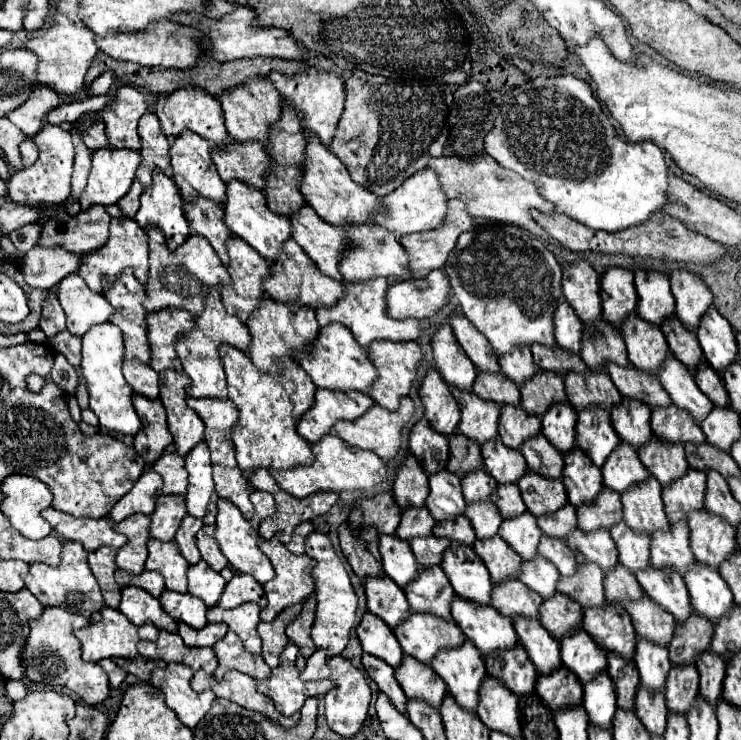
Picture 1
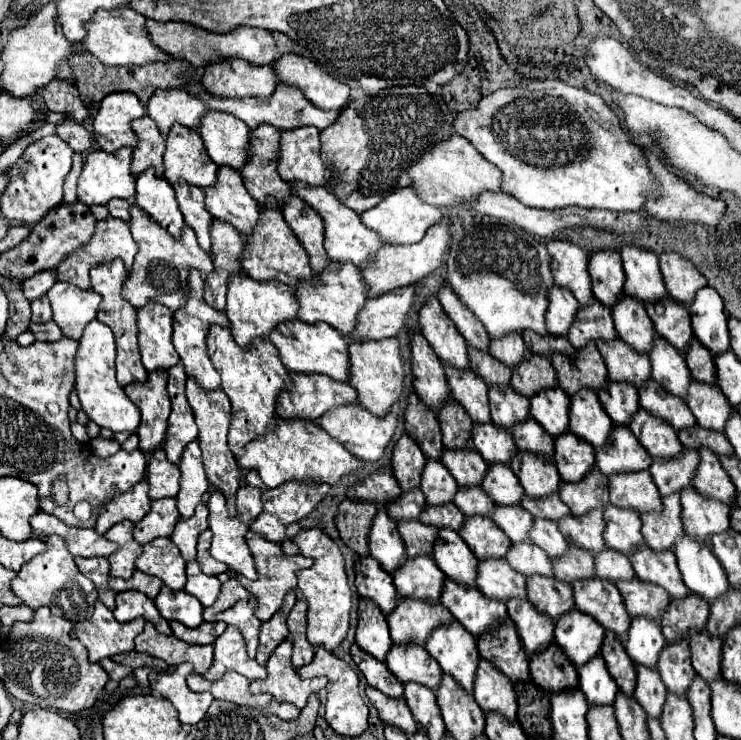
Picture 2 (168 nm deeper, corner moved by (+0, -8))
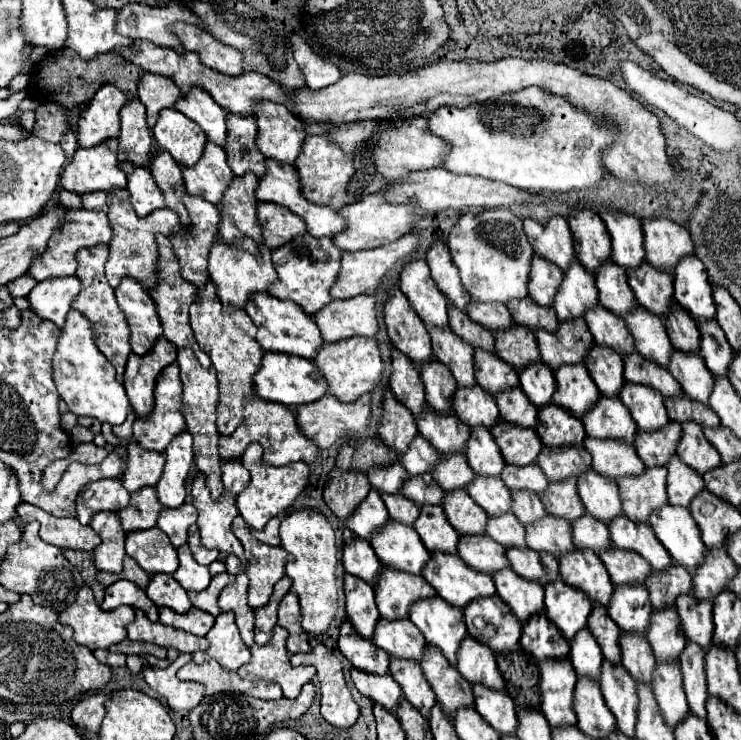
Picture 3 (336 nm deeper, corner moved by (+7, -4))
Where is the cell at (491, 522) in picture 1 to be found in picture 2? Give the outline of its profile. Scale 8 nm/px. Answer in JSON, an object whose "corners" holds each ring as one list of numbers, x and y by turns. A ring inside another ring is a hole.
{"corners":[[459,488,453,504,463,512,465,518,473,516,489,518,495,508,493,500,481,488]]}

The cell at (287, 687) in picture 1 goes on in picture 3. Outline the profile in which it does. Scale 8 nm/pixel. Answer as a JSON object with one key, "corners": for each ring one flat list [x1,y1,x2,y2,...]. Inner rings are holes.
{"corners":[[282,626,274,628,272,640,264,646,254,644,252,658,246,666,238,670,240,676,260,676,268,680,276,680,282,686,286,698,296,698,306,682,316,674,314,666,292,666,286,650,288,630]]}

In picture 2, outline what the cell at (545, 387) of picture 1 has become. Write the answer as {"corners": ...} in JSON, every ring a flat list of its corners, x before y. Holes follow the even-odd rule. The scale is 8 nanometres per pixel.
{"corners":[[527,354,527,358,513,368,511,388,525,398,531,398,541,390,551,390,555,386,559,386,555,368,549,360,543,360,543,356]]}

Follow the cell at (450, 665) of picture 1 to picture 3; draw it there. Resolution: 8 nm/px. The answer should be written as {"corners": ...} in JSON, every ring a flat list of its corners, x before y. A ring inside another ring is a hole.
{"corners":[[440,596,432,600,416,600,410,620,422,630,428,644,438,646,450,664,456,664,456,652,466,636,466,624,460,608,444,604]]}

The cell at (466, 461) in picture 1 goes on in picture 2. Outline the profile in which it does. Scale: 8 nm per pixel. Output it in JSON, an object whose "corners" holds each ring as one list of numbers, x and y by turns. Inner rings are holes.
{"corners":[[449,400,449,404,445,404,443,410,439,412,437,420,441,424,445,448,449,448,449,450,465,450,465,448,471,446,473,422,457,402]]}

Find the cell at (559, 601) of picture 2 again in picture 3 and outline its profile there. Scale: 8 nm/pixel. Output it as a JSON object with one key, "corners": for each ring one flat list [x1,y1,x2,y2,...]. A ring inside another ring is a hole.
{"corners":[[506,548,506,556,512,570,526,580,536,580,540,584,546,584,558,578,556,556,532,552,532,548]]}

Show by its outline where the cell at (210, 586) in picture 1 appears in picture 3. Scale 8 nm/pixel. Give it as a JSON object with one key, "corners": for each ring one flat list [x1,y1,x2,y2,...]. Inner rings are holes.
{"corners":[[182,544,178,548,178,558,180,558,180,566,172,576,180,582,180,586,184,590,196,590,196,592,208,588,208,584,212,580,208,566,202,566,194,560,188,544]]}

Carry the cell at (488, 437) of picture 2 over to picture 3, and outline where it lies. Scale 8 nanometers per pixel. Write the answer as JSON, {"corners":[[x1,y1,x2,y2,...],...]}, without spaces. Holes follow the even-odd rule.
{"corners":[[474,384,472,388,456,388,456,400,452,400,452,408,456,416,468,426,486,426,492,428,500,418,494,396,488,396,484,388]]}

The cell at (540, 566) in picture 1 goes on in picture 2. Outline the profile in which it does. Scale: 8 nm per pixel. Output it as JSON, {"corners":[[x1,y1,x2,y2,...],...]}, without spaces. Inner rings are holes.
{"corners":[[513,544,507,552,507,562,513,570,523,574,525,578,531,576,545,576,553,578,553,564,551,558,539,550,535,544]]}

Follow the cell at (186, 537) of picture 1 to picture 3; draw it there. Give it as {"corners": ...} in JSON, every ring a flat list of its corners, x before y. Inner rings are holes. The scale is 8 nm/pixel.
{"corners":[[190,502,182,504,180,508,172,508,172,510,170,508,162,508,160,516,158,516,158,528,162,532,166,532,170,542,178,548,178,546,182,546,186,542,188,526,194,524,196,518,198,518,196,508]]}

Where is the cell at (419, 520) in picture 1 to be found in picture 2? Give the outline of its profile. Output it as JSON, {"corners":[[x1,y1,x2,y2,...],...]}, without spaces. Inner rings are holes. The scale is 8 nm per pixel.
{"corners":[[415,488,413,492,401,494,399,500,395,500,393,504,387,506,387,514,395,522,401,522,401,520,419,520,423,510,425,510,425,496,423,496,423,492,419,488]]}

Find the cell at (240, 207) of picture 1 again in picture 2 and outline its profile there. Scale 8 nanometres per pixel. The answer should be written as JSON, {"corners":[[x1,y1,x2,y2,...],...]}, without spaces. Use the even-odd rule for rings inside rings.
{"corners":[[219,168,217,184,205,190,205,208,221,222,231,224,243,236,251,236,261,218,261,206,247,192,239,172]]}

